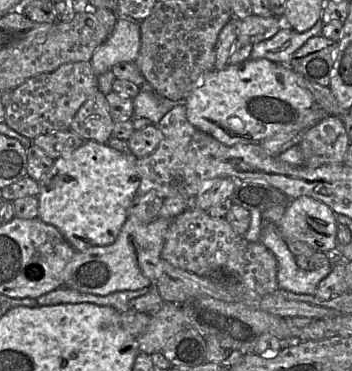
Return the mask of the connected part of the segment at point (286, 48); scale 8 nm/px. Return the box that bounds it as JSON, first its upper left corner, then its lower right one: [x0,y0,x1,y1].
[249,21,323,64]

